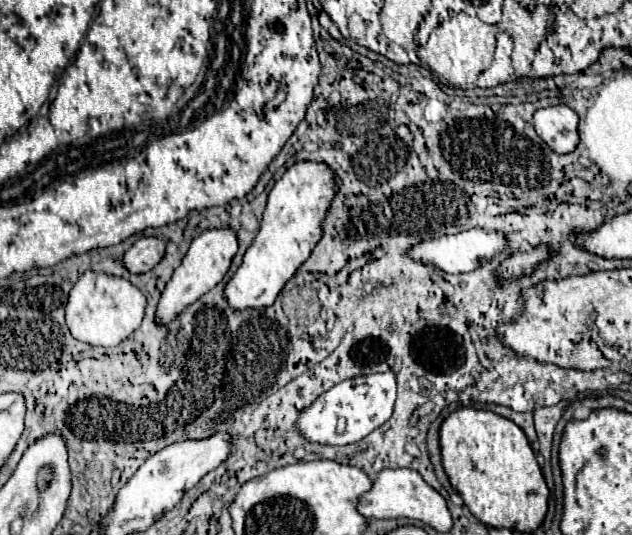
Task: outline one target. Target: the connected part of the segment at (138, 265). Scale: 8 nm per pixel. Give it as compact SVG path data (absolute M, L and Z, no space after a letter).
M142 237L126 251L124 265L130 273L146 273L162 261L166 247L168 241L160 237Z

